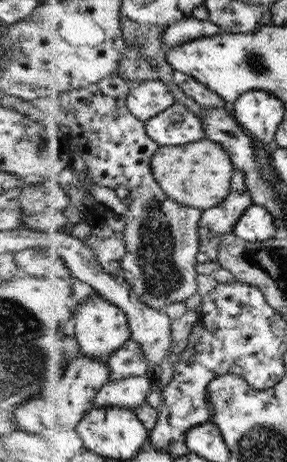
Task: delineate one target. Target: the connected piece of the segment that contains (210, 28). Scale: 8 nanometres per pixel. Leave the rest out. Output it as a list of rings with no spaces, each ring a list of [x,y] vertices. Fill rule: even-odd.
[[[188,18],[180,23],[172,24],[166,34],[164,34],[164,48],[170,50],[174,45],[187,43],[188,41],[203,39],[206,36],[216,36],[224,33],[222,25],[215,24],[211,19],[198,20],[198,18]]]

